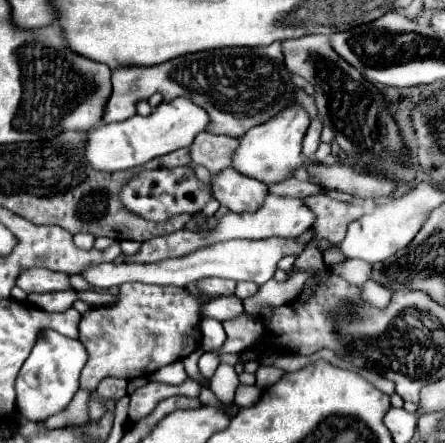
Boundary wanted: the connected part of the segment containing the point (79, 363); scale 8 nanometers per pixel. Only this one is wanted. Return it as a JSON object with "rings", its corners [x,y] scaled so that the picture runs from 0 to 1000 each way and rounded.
{"rings":[[[97,747],[38,851],[43,937],[70,950],[97,950],[101,941],[142,928],[178,878],[178,847],[191,819],[196,792],[182,770],[142,761],[124,747]]]}

